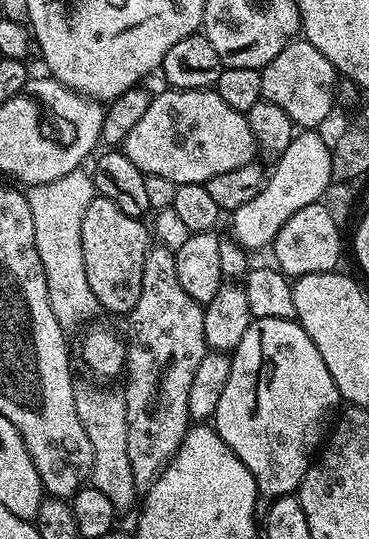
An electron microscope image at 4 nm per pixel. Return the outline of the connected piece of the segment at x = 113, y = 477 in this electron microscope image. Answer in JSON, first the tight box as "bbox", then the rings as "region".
{"bbox":[74,389,140,511],"region":[[[82,389],[74,394],[76,399],[76,415],[80,415],[80,423],[84,423],[84,431],[88,431],[88,439],[92,439],[92,471],[89,484],[102,492],[112,507],[119,511],[135,508],[140,494],[136,487],[136,479],[132,479],[132,466],[128,460],[128,419],[126,404],[121,392],[113,393],[110,389]]]}

